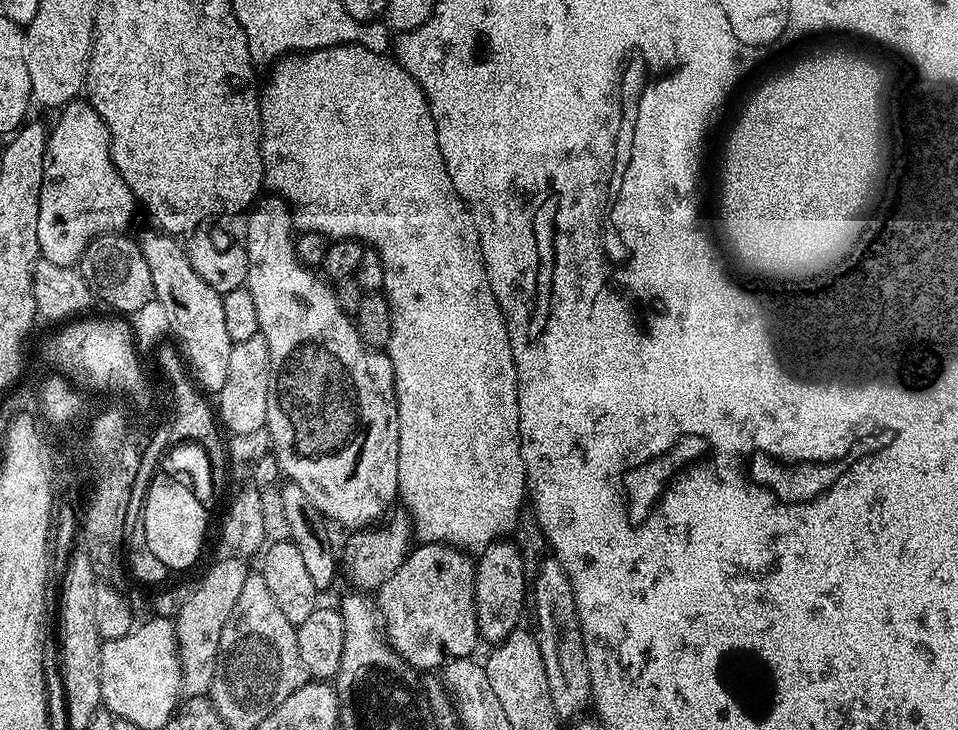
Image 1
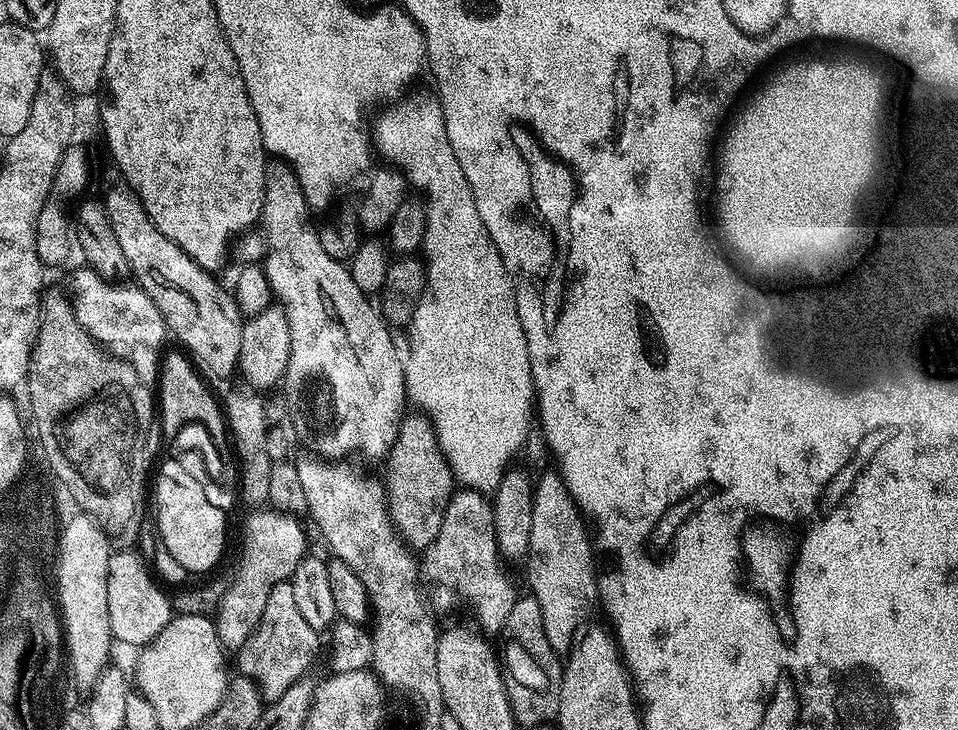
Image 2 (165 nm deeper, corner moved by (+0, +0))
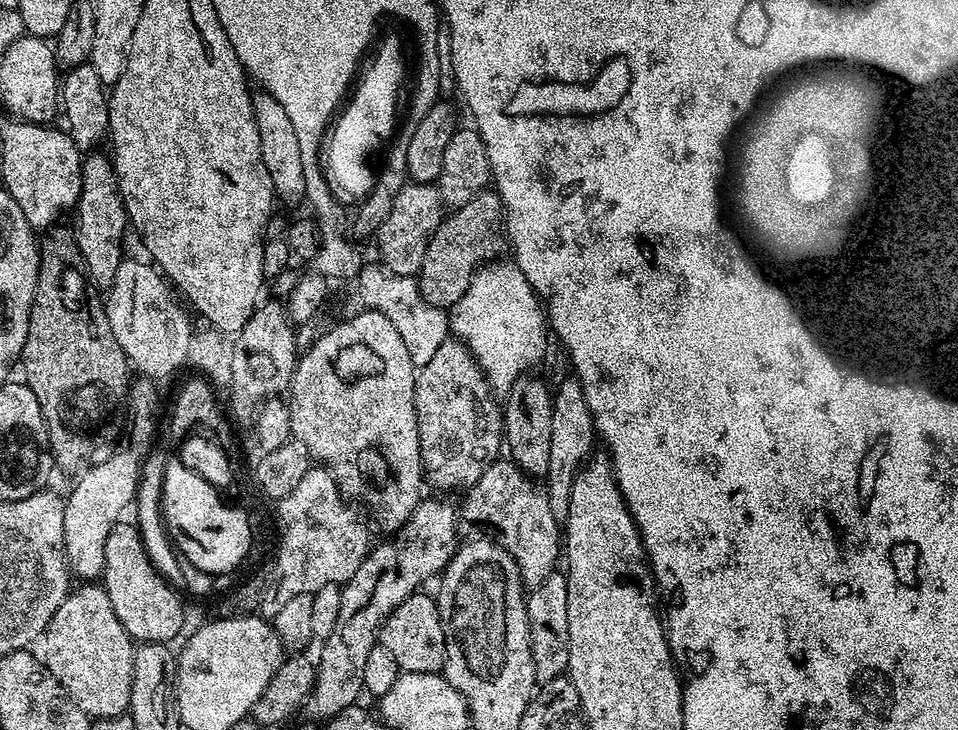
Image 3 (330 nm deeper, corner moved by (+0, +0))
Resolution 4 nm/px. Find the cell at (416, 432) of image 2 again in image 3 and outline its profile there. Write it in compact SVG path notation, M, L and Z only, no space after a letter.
M455 338L442 342L438 350L431 356L430 362L417 367L414 378L414 410L420 435L420 463L426 484L437 488L437 493L448 494L455 488L467 490L496 461L502 452L504 438L504 418L499 403L492 401L493 393L484 377L484 371L472 357L472 351Z

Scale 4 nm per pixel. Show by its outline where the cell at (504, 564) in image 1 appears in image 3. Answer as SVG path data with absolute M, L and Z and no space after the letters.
M533 374L520 376L502 400L504 438L507 455L532 478L547 477L550 466L550 418L552 392Z

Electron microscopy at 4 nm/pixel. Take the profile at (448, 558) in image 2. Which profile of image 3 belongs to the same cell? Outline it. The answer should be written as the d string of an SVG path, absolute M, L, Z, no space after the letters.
M497 458L493 464L486 466L482 478L478 478L478 482L474 482L463 493L464 505L461 503L458 508L458 516L463 523L465 520L472 528L485 528L488 531L485 533L491 534L496 543L512 555L520 571L520 579L528 586L542 582L550 573L557 571L562 556L562 530L558 518L552 513L547 491L536 484L539 483L512 463L511 459Z

